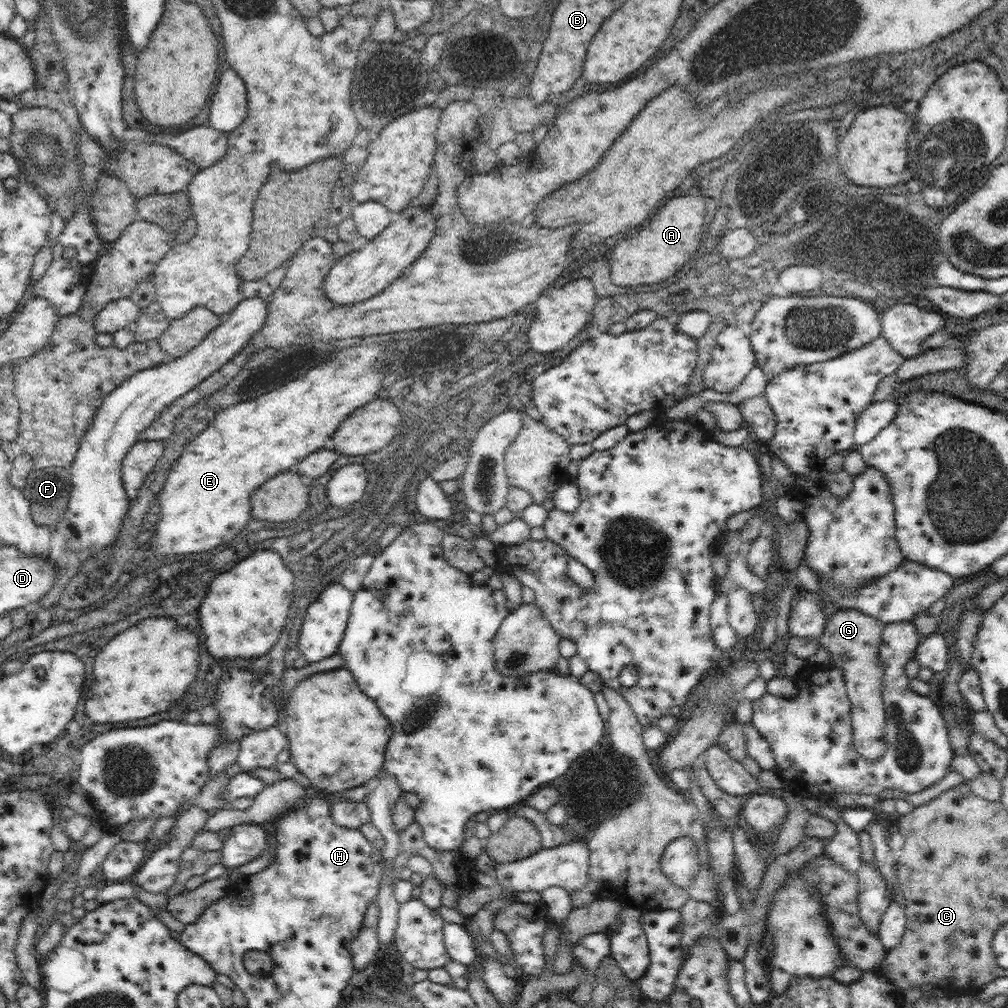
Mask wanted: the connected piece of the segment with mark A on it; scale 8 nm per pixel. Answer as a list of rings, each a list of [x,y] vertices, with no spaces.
[[[678,196],[668,200],[664,208],[636,236],[620,240],[614,248],[610,270],[612,282],[618,286],[656,284],[680,270],[700,246],[700,232],[706,218],[706,206],[700,196]]]

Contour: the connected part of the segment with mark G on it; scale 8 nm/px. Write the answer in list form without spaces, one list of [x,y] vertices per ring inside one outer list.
[[[838,609],[825,624],[824,632],[819,638],[820,645],[830,652],[831,663],[829,668],[838,668],[844,672],[844,684],[847,698],[851,705],[851,725],[854,736],[854,747],[866,760],[882,758],[888,749],[889,727],[883,704],[882,688],[886,683],[886,667],[882,667],[879,655],[880,641],[885,624],[872,616],[864,614],[858,609]]]

